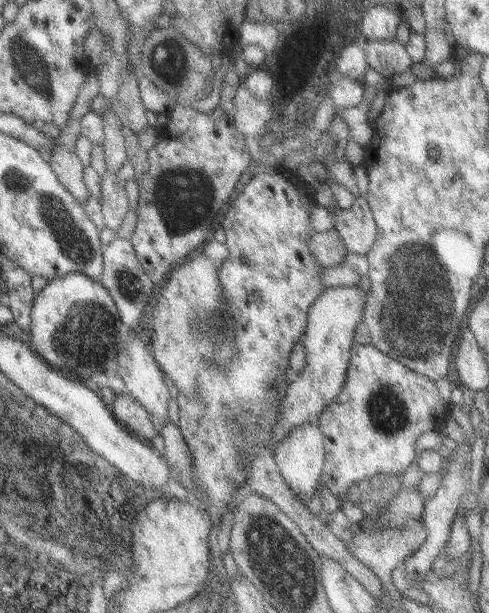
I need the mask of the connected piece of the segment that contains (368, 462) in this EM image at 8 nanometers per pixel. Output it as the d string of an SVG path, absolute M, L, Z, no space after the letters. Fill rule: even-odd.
M354 343L350 349L346 380L341 391L335 402L330 403L316 420L323 436L322 486L342 498L346 489L356 484L356 480L365 480L378 473L394 474L394 477L399 478L414 460L416 438L423 432L437 429L437 414L446 412L446 404L430 379L408 370L374 346Z

